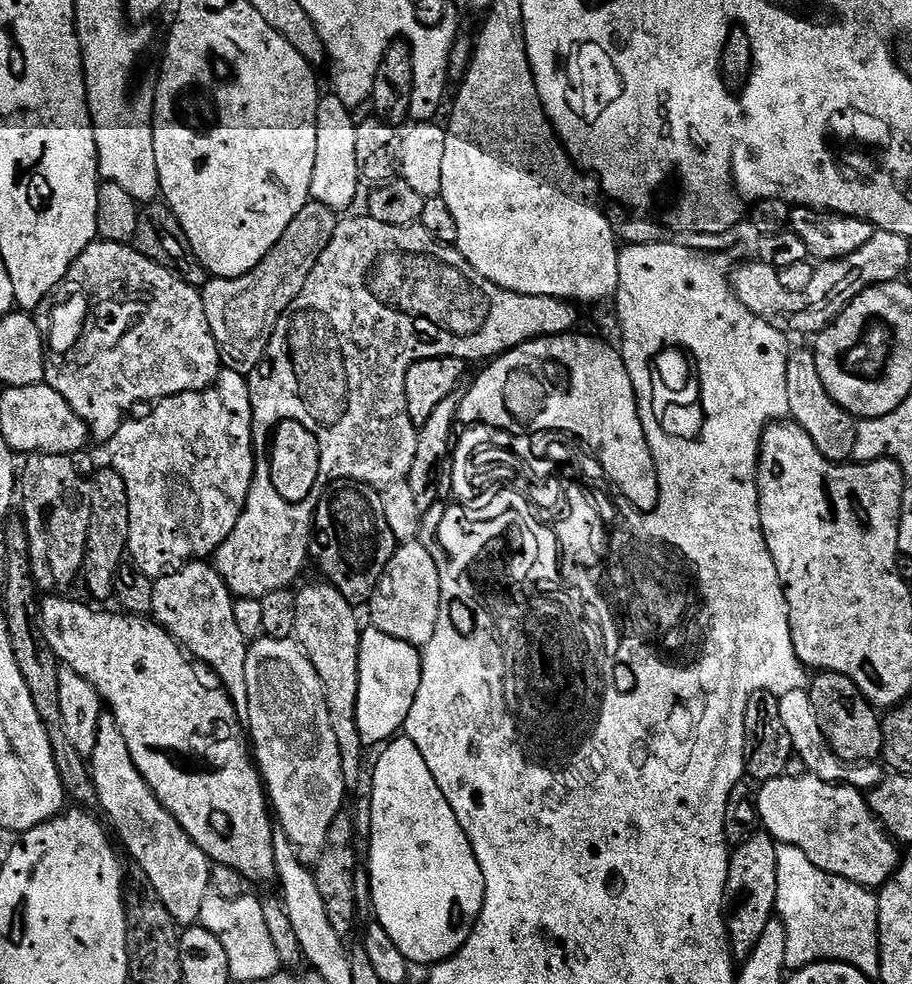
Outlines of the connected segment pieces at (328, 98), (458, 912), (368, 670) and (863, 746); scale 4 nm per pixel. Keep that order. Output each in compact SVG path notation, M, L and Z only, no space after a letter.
M333 92L325 93L319 102L317 133L317 157L314 164L314 175L311 179L310 198L315 202L326 205L335 212L342 212L358 194L360 177L356 164L356 125L353 111L345 106Z
M403 734L385 744L388 745L372 772L372 841L368 844L368 856L366 852L372 908L376 911L374 920L390 934L409 965L435 966L452 958L466 938L470 938L472 927L480 917L484 905L482 866L478 866L470 838L466 838L466 830L454 818L446 794L438 790L438 782L434 782L434 774L430 774L430 766L426 766L426 758L422 758L418 746Z
M371 626L365 627L360 634L358 650L358 710L356 721L360 735L365 738L384 736L392 738L403 729L406 718L410 714L410 706L414 706L414 698L418 694L418 686L422 682L421 649L410 642L391 637Z
M820 672L813 675L810 691L814 710L818 714L818 726L822 726L822 734L826 742L830 742L838 758L857 766L863 765L863 760L881 759L884 750L884 726L881 717L872 703L860 693L858 686L854 686L854 682L846 678L846 674Z

